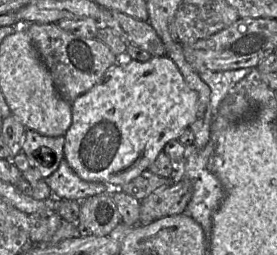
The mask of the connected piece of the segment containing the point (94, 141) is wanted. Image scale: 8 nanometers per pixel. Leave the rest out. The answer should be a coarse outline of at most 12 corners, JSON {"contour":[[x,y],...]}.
{"contour":[[168,56],[109,68],[72,104],[64,159],[120,187],[195,121]]}

